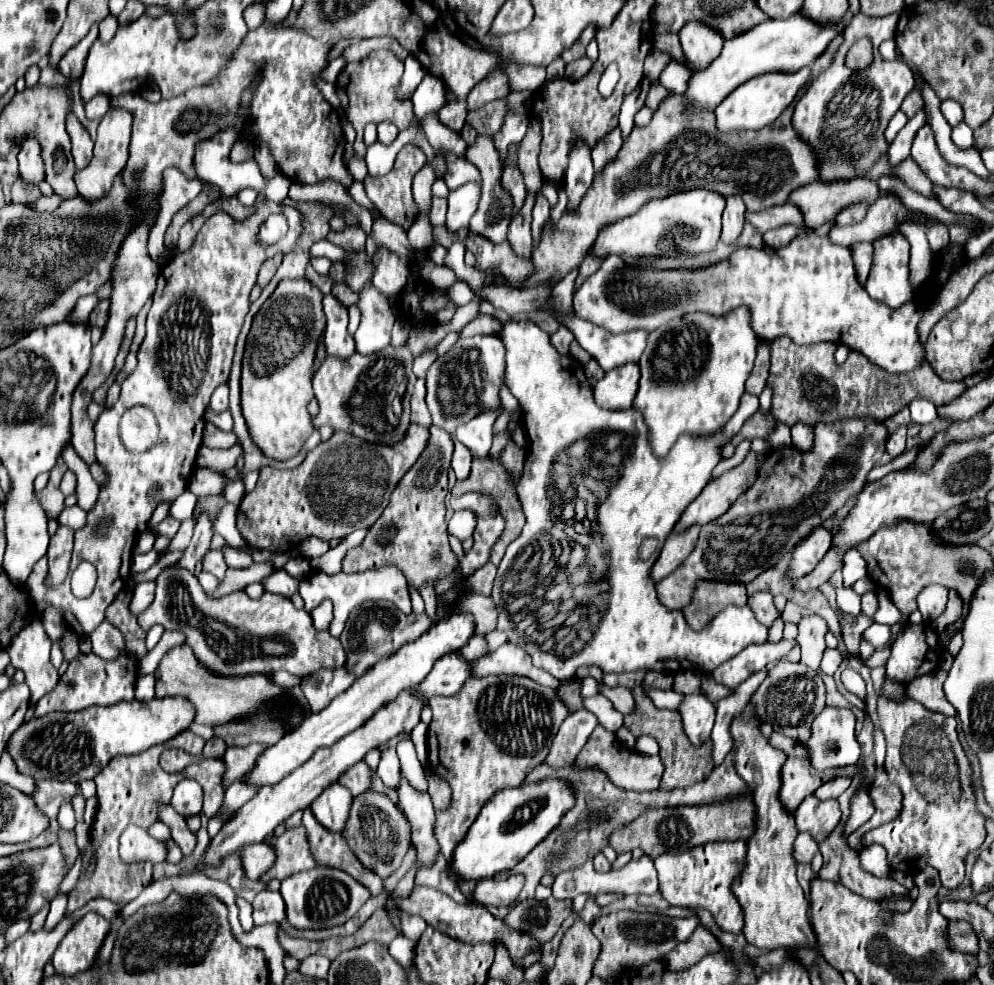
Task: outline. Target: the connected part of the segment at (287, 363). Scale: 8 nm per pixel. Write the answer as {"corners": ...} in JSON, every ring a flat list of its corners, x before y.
{"corners":[[287,281,279,283,275,293,263,303,259,313,253,319,251,333,247,337,247,349,243,357,243,375,241,375,241,405,243,415,247,419,253,441,261,447,261,451,273,459,291,459,299,453,307,437,313,433,311,415,307,411,307,403,313,399,313,363,319,347,321,333,325,329,323,315,323,293,313,287,309,281]]}

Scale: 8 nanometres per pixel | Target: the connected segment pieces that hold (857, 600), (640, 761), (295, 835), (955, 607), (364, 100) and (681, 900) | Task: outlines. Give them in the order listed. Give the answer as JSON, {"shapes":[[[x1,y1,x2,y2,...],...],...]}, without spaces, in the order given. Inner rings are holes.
{"shapes":[[[841,587,836,590,836,601,839,609,853,616,861,613,861,596,852,589]],[[603,725,595,727,595,731,587,739,585,747,581,749,581,753,577,755,573,765,575,765,575,769,587,769,587,767,603,769,603,773,607,773,607,777,611,777,611,781,615,781,615,785,619,785,621,789,633,789,633,791,655,791,659,787,661,773,663,773,663,763,661,763,659,755,647,757,639,751,627,749,617,739,617,735,607,731]],[[303,825,285,831,279,839,269,837,267,843,275,847,277,863,271,867,271,871,267,875,261,877,263,883,267,883,273,877,275,879,285,879,285,877,289,877,293,873,299,873,299,871,315,867,315,861,313,861,313,857,309,853,307,835,305,835,305,827]],[[949,591,949,603,947,603,947,609,945,609,945,613,943,613,935,623,933,623,933,625,935,625,935,631,941,633,947,625,959,621,961,615,963,615,963,601,961,601,959,593]],[[365,39,359,45,347,47,343,51,343,59,347,59,347,61,361,59,359,63,349,63,337,79,337,97,341,101,343,111,347,113,349,123,357,131,357,139,355,139,355,155,357,157,365,157,365,151,367,151,367,147,363,143,363,129,367,123,391,121,397,125,399,131,405,131,413,125,423,129,423,121,417,119,413,113,413,103,397,99,397,87,399,87,401,75,403,75,403,61,399,61,391,51,375,51,375,49,381,49,385,43,387,41,383,41,383,39],[369,81,373,81,373,83,369,83]],[[745,841,707,843,679,855,663,853,655,859,655,867,659,873,659,893,669,905,685,909,697,907,707,909,715,915,715,921,723,931,741,933,743,909,739,909,739,901,735,901,735,895,731,895,731,885,735,877,739,877,739,873,743,871,745,857,747,857]]]}

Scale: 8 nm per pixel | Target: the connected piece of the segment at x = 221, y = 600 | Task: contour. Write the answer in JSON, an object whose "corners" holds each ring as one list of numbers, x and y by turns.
{"corners":[[179,565,165,567,159,573,155,579,155,601,137,619,145,631,149,631,153,625,163,625,165,631,181,631,197,661,221,677,245,677,251,673,263,673,267,679,271,679,269,673,273,671,289,671,297,677,307,677,323,667,337,669,345,665,345,651,341,641,331,637,327,631,315,631,311,615,305,609,297,609,291,599,279,597,275,593,263,593,261,599,253,601,243,589,229,593,227,597,209,597,199,579,189,569]]}

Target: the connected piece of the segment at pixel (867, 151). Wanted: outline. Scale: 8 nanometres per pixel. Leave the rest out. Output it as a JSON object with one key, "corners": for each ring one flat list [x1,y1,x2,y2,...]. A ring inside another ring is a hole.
{"corners":[[863,13,853,15,845,27,845,41,839,47,833,65,823,71,807,89,807,93,797,101,793,113,793,129,799,133,807,145,811,145,819,177,817,181,837,181,861,177,871,171,873,165,887,153,885,129,899,109,905,93,915,87,913,71,899,61,885,63,875,55,867,69,851,69,845,65,845,55,855,41,869,37,873,45,895,35,897,15,887,17,867,17]]}

